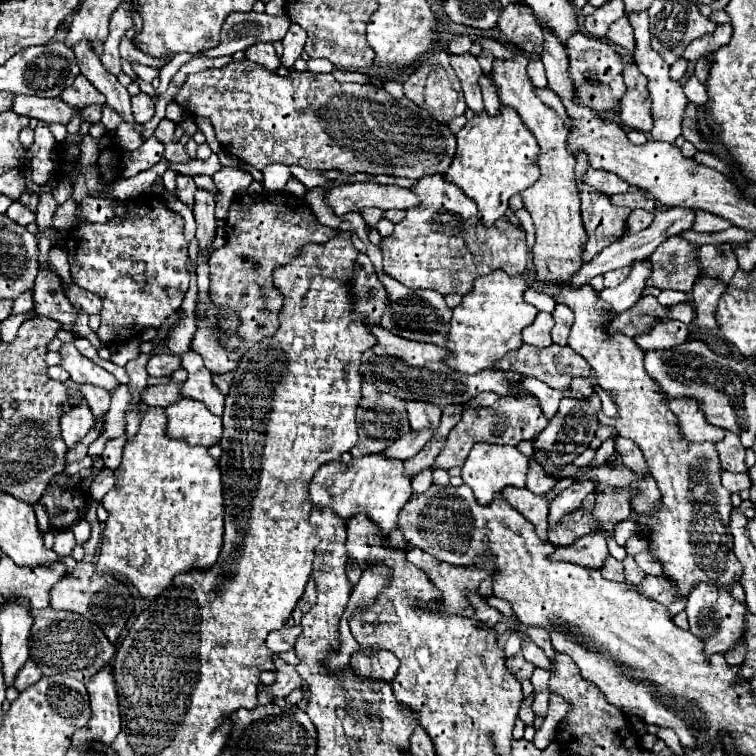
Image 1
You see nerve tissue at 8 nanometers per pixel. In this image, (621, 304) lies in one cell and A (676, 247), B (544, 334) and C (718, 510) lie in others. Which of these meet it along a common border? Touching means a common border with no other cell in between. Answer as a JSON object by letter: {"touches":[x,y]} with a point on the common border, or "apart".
{"A":{"touches":[650,272]},"B":"apart","C":{"touches":[606,303]}}

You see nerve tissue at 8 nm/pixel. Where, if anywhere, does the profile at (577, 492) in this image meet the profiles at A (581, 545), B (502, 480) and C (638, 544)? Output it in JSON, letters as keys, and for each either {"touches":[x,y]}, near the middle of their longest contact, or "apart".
{"A":"apart","B":"apart","C":"apart"}

